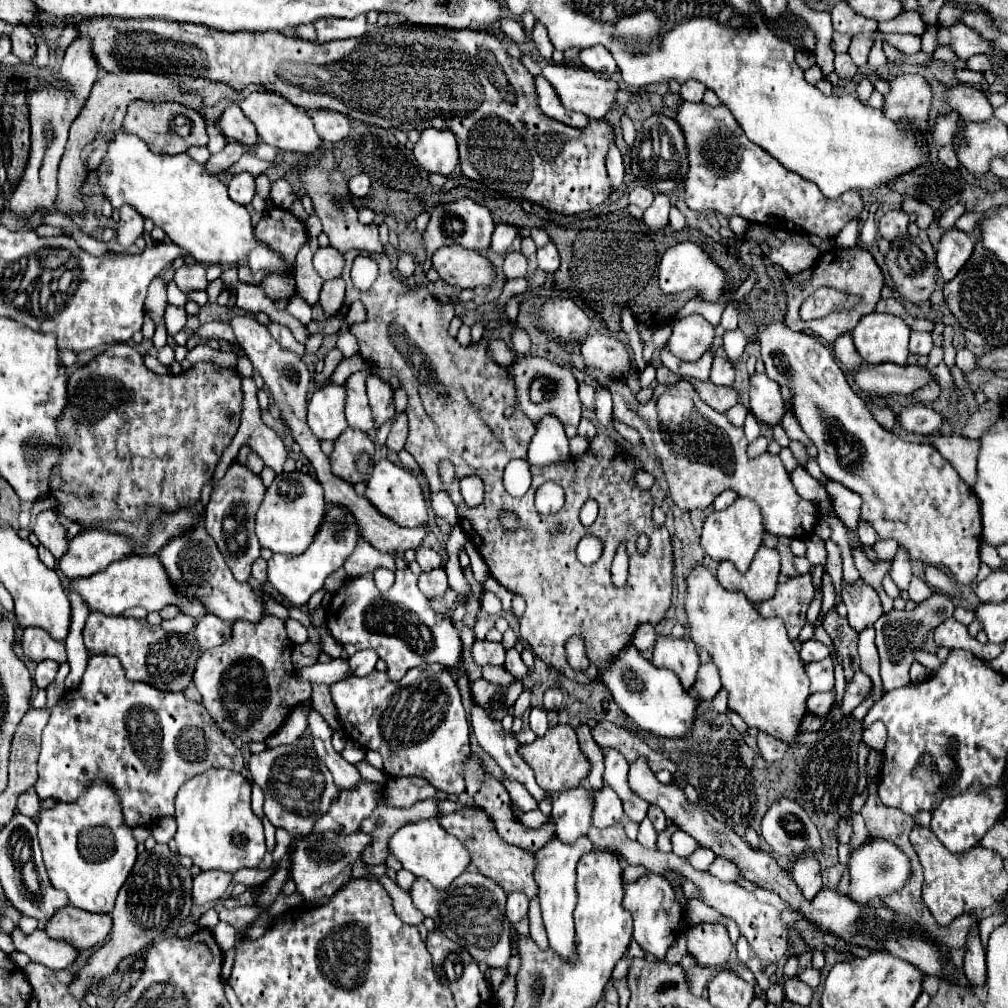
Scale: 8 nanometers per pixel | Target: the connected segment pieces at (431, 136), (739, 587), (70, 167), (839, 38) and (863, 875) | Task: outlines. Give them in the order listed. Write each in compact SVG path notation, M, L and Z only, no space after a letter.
M426 129L414 145L416 161L430 173L450 175L458 165L458 143L448 129Z
M762 545L758 549L748 573L740 575L730 561L720 561L718 567L718 581L728 591L742 591L746 599L754 605L770 599L778 585L780 575L780 557L776 549Z
M120 73L120 75L104 75L102 79L98 79L90 91L90 97L86 101L86 105L82 107L80 115L72 121L70 127L70 137L66 143L66 151L64 157L60 161L60 173L58 173L58 201L56 201L56 209L64 211L64 213L84 213L86 211L86 203L80 199L80 183L84 181L86 171L92 167L96 169L102 161L104 155L92 155L94 149L104 151L108 147L106 137L102 137L102 133L120 133L124 115L126 115L126 107L130 101L134 99L142 99L142 101L176 101L182 103L186 107L192 107L196 111L202 109L202 97L200 95L192 95L192 93L180 93L180 85L176 85L170 77L164 75L154 75L154 73Z
M835 32L835 35L833 37L832 50L835 52L835 54L846 53L848 51L851 40L851 35Z
M872 837L866 843L862 843L858 849L854 849L850 855L848 869L850 869L848 897L862 907L870 907L874 899L882 899L902 891L912 873L908 855L898 845L892 845L892 841L886 841L884 837L876 839Z

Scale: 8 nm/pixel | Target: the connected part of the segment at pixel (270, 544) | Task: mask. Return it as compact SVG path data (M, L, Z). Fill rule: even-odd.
M300 471L290 475L280 473L274 479L274 483L266 489L266 497L256 515L256 535L260 547L270 549L272 553L300 555L312 543L324 517L324 511L326 511L324 491L316 477L304 475Z

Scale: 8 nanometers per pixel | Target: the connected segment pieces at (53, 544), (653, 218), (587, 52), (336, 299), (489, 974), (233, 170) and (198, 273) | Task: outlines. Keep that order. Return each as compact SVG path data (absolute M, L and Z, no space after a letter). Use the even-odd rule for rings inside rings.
M40 511L40 513L36 515L36 519L34 519L32 533L36 533L38 541L40 541L56 559L60 559L62 553L64 553L66 547L68 547L66 531L64 531L62 525L58 525L54 511Z
M658 193L654 197L654 203L644 211L644 221L650 229L664 227L668 223L668 211L670 211L670 199L664 193Z
M594 45L594 47L586 47L578 53L580 61L584 63L586 69L598 73L598 75L606 75L606 77L612 77L616 71L618 71L618 65L612 57L612 53L602 47L602 45Z
M330 279L324 281L320 291L320 303L326 311L326 315L334 315L344 305L344 281L342 279Z
M488 969L486 971L486 981L488 981L492 993L496 993L500 989L500 985L506 981L506 977L508 977L506 969Z
M244 153L244 157L242 157L240 161L236 161L230 169L226 169L226 175L238 175L238 173L242 173L242 171L248 171L248 173L252 173L252 175L256 177L256 175L264 173L268 167L270 167L268 161L260 161L260 159L250 157L250 155Z
M198 263L182 265L174 273L174 283L184 293L206 291L206 287L208 287L208 281L206 281L206 265L198 265Z

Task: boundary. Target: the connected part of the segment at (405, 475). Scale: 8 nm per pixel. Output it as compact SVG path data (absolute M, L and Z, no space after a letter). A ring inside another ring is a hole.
M382 459L380 463L376 463L374 473L368 479L366 497L372 501L372 505L382 515L390 517L392 521L396 521L402 527L424 527L424 525L430 523L426 499L424 499L424 493L422 493L422 487L420 487L418 479L410 471L406 471L404 467L394 465L388 459Z

